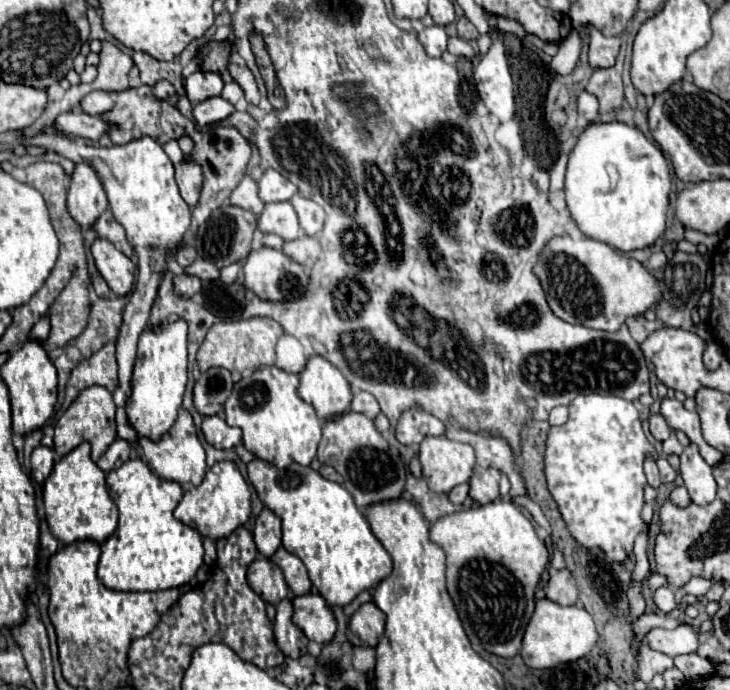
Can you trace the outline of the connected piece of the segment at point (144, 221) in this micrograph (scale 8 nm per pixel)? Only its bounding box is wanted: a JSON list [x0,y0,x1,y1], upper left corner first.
[15,132,191,396]

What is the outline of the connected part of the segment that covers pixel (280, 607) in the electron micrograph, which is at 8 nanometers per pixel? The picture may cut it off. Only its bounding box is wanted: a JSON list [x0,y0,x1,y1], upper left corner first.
[275,598,301,658]

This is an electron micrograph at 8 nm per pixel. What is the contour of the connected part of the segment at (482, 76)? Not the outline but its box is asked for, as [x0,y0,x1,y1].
[473,40,515,122]

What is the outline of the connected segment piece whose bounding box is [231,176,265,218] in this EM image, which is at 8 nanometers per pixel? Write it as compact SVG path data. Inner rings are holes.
M245 176L245 178L239 182L239 186L233 190L233 194L231 194L231 204L253 212L257 218L261 216L263 206L265 206L263 200L259 198L257 184L255 184L249 176Z

